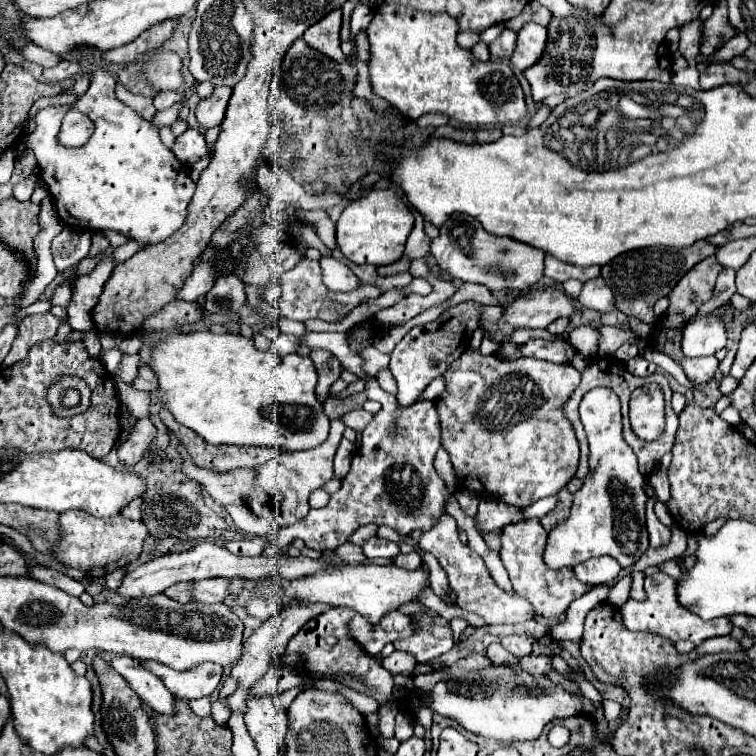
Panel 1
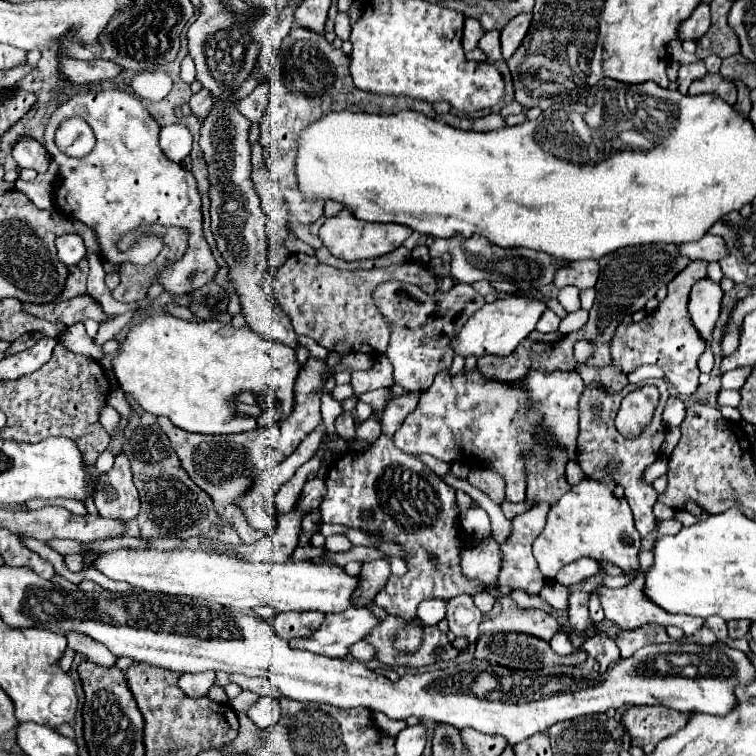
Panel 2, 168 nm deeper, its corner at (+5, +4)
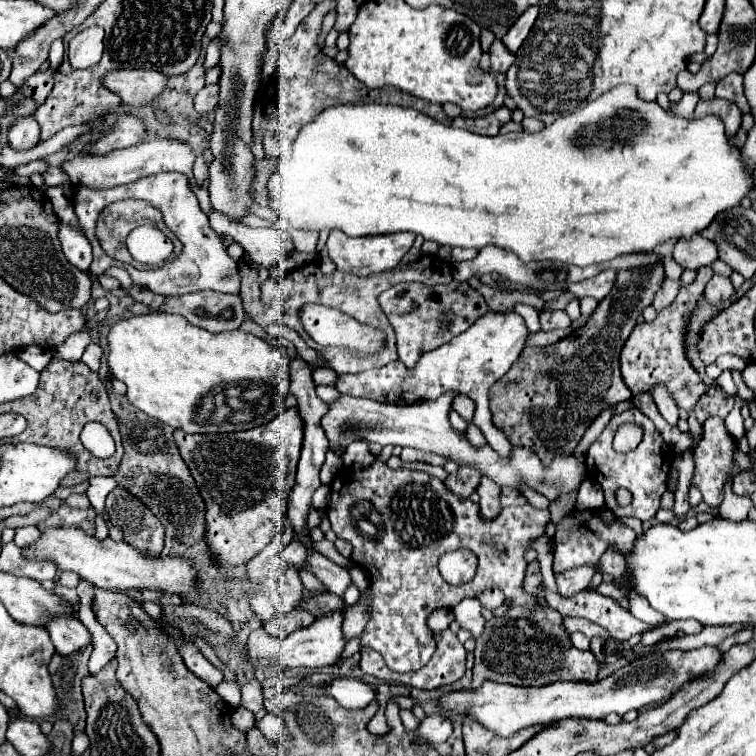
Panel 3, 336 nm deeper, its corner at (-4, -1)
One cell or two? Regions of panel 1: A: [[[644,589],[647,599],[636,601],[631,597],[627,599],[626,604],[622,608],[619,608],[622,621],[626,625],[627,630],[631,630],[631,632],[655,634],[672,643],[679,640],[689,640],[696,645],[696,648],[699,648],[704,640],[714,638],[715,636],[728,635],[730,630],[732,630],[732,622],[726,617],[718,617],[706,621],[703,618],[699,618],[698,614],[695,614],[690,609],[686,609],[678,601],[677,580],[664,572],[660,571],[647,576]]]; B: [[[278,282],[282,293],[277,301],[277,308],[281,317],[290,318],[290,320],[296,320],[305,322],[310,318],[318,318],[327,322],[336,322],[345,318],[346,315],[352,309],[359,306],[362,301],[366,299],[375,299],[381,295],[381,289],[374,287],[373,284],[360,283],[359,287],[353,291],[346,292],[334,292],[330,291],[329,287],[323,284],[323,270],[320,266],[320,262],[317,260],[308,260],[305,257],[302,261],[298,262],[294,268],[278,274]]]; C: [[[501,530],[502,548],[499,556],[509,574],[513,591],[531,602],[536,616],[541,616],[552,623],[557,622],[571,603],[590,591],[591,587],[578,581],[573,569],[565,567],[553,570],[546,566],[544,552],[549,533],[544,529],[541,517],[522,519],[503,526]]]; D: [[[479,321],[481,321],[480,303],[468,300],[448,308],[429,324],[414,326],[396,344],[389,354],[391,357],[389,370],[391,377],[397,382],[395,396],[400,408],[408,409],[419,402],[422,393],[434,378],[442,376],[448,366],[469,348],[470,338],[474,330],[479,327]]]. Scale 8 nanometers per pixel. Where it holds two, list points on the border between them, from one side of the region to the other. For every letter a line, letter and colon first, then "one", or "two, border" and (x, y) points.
A: one
B: one
C: one
D: one

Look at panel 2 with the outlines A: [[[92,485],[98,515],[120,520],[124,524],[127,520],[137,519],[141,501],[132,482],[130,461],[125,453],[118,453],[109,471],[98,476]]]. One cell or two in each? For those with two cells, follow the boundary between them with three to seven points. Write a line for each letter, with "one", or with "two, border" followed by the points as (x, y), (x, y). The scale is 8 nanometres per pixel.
A: one

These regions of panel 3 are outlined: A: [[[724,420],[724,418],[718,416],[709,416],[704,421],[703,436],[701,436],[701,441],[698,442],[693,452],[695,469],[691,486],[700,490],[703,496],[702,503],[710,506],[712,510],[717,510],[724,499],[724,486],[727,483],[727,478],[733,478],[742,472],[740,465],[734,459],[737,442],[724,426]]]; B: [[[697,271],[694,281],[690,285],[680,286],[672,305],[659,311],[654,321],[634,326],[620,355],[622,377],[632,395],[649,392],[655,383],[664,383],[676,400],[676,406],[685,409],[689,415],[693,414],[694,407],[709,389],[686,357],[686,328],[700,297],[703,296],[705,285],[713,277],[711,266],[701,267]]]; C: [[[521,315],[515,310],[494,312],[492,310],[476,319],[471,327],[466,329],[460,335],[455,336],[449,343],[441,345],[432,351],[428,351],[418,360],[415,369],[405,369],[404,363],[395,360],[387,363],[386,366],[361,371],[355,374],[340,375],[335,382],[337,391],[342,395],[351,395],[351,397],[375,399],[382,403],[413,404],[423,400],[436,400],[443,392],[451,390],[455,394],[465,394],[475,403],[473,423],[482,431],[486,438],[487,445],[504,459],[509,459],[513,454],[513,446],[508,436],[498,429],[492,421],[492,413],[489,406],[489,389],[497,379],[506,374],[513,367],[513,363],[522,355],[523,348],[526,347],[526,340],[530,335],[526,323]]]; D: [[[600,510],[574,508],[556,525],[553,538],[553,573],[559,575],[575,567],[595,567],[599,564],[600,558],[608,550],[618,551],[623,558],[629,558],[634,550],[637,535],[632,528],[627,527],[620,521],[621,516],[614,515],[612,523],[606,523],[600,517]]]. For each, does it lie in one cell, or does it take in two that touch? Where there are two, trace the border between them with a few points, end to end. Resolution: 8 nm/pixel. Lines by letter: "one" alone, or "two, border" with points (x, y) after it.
A: one
B: one
C: one
D: one

